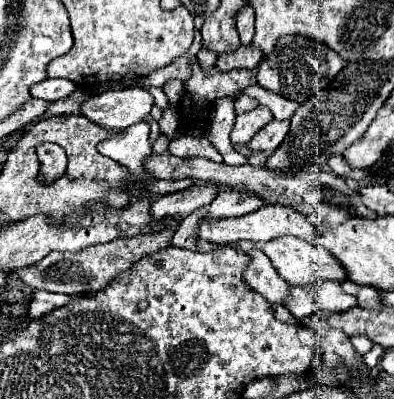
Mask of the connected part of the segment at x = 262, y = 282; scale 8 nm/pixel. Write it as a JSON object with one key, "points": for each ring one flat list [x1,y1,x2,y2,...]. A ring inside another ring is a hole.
{"points":[[251,249,251,257,253,265,249,265,245,273,245,277,249,277,249,285,253,289,257,287,257,291,271,299,271,303,283,303,291,293,291,285,285,283,285,279,279,279,281,275,273,271,269,257,263,255,261,249]]}

